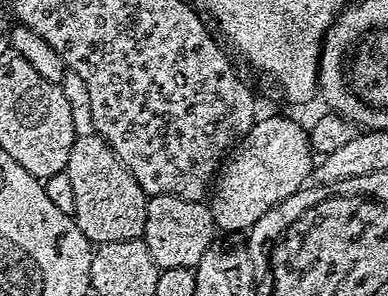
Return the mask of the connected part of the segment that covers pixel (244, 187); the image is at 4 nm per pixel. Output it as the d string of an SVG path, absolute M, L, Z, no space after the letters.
M268 115L265 119L264 116L257 118L253 127L240 138L240 142L228 152L220 165L214 180L214 190L210 195L212 220L216 222L221 232L247 232L266 212L277 207L282 201L286 201L286 197L298 193L300 188L311 180L313 166L314 152L305 125L303 127L302 124L295 123L284 115Z

